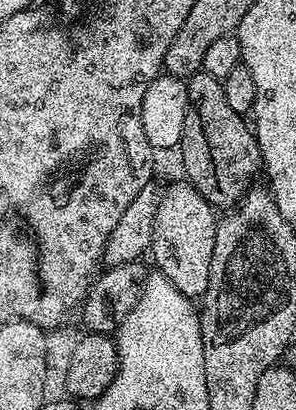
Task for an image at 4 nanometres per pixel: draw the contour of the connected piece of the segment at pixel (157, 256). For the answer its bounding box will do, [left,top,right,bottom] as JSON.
[149,182,218,298]

